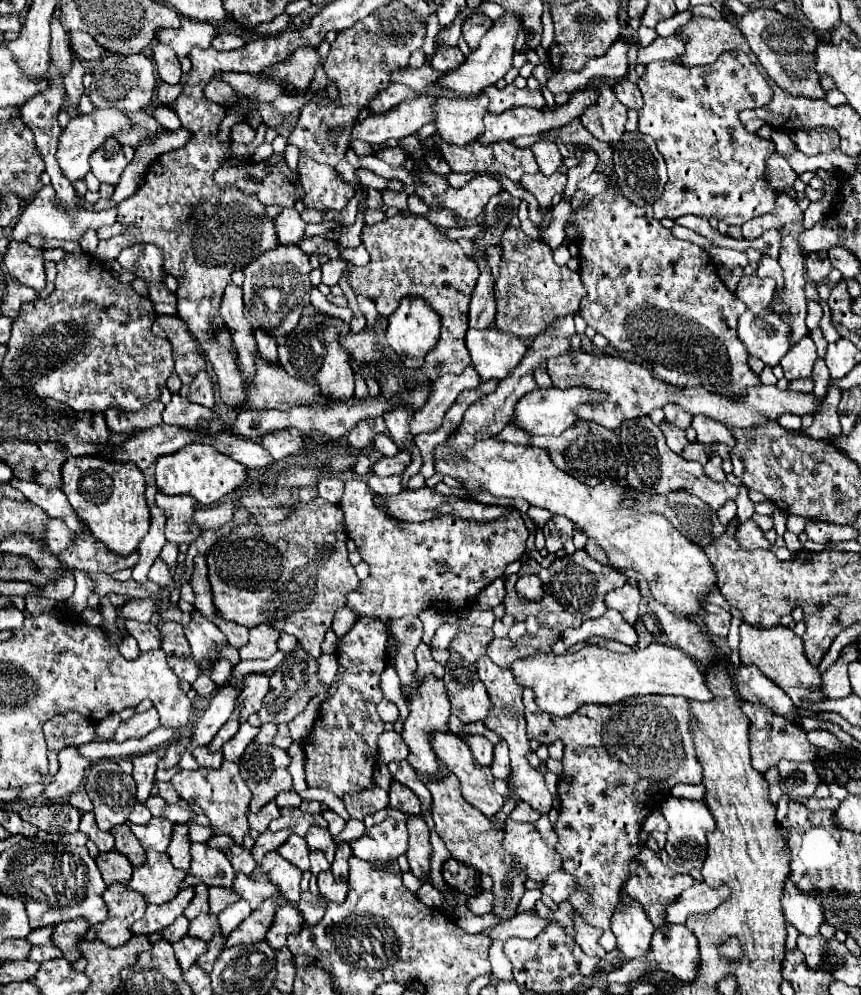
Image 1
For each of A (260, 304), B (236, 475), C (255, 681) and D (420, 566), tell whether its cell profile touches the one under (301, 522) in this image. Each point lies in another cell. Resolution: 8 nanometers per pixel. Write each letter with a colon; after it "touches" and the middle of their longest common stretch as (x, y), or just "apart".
A: apart
B: apart
C: apart
D: touches (352, 591)

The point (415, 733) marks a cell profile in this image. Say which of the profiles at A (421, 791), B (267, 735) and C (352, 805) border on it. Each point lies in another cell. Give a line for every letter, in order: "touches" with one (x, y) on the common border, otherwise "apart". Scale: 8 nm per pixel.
A: touches (411, 765)
B: apart
C: apart

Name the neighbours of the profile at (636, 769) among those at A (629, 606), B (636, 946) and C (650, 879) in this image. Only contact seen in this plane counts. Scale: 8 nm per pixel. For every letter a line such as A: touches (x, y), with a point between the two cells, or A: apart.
A: apart
B: touches (612, 915)
C: touches (628, 869)

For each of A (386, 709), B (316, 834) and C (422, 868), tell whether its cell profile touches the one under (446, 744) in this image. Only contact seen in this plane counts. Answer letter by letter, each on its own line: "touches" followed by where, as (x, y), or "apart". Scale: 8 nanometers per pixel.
A: apart
B: apart
C: apart

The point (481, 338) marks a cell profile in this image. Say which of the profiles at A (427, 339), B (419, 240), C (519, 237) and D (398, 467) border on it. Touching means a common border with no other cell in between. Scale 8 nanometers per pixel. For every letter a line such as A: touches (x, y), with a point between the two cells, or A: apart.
A: apart
B: touches (467, 346)
C: touches (508, 333)
D: apart

